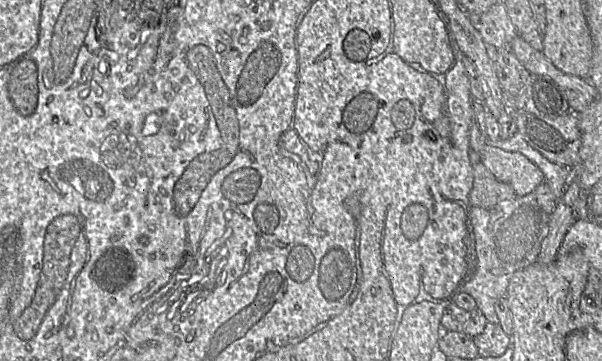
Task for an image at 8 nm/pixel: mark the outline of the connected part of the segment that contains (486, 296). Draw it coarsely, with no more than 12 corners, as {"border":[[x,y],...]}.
{"border":[[534,195],[471,206],[475,269],[462,291],[489,323],[537,262],[550,215]]}

